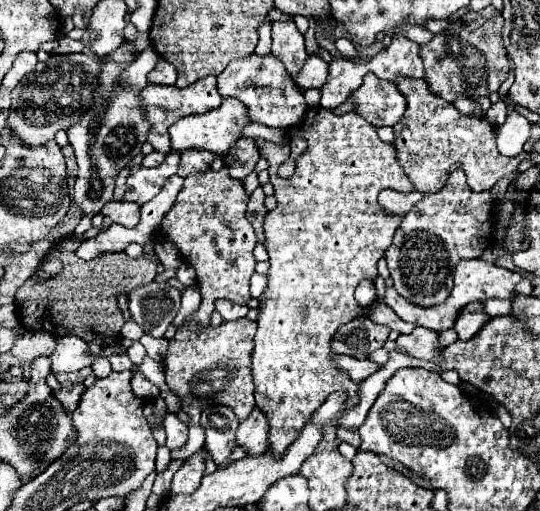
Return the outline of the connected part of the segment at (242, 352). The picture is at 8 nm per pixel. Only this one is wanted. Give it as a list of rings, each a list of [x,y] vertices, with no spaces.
[[[247,317],[237,321],[223,321],[219,327],[205,327],[201,331],[191,331],[185,323],[177,329],[175,337],[169,339],[169,351],[165,357],[165,377],[169,389],[181,399],[181,409],[189,415],[189,439],[183,449],[173,449],[171,459],[187,459],[197,453],[205,435],[195,435],[201,431],[199,415],[207,405],[219,403],[235,411],[239,421],[245,421],[255,407],[253,401],[253,377],[251,377],[251,353],[257,323]]]

